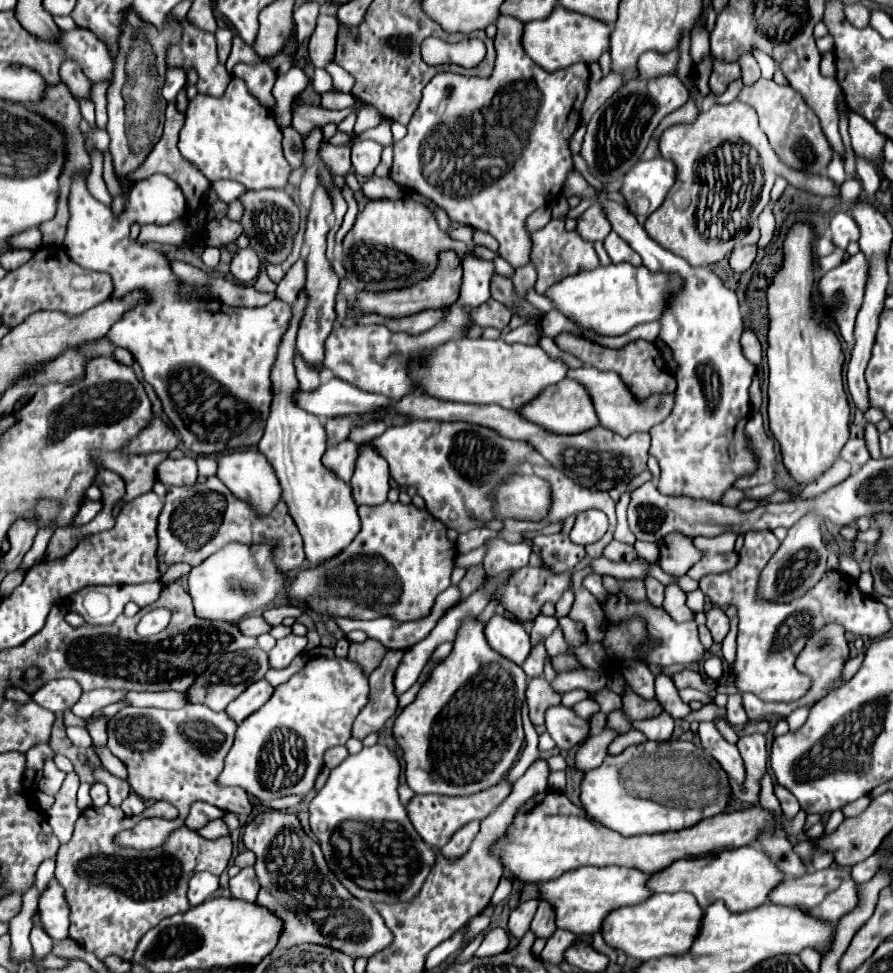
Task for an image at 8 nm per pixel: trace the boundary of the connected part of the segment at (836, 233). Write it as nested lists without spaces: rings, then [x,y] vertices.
[[[838,212],[832,220],[830,220],[830,230],[832,230],[832,242],[836,248],[846,250],[846,246],[850,242],[856,242],[860,232],[858,226],[854,224],[852,216],[848,212]]]

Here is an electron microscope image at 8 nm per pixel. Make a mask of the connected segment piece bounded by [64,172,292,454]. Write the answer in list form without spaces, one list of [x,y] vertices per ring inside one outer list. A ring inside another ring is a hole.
[[[78,172],[74,174],[74,180],[72,180],[72,186],[70,186],[70,196],[68,196],[68,208],[70,208],[70,224],[68,224],[68,232],[66,232],[66,238],[64,238],[64,248],[68,252],[68,256],[82,268],[88,268],[88,270],[100,270],[100,272],[108,272],[112,276],[112,282],[114,282],[114,290],[120,290],[120,296],[136,290],[136,288],[144,288],[150,296],[150,304],[146,306],[136,306],[132,308],[130,312],[126,312],[108,332],[110,340],[116,344],[116,346],[124,346],[128,348],[136,362],[140,364],[144,380],[148,384],[152,384],[154,392],[158,394],[158,398],[162,400],[162,408],[166,412],[166,416],[170,418],[170,422],[174,424],[174,428],[180,432],[182,436],[182,442],[184,446],[194,452],[194,454],[220,454],[224,450],[234,450],[234,448],[246,448],[246,446],[254,446],[258,444],[258,440],[262,438],[262,432],[264,432],[264,422],[270,414],[270,406],[272,406],[272,400],[274,400],[274,392],[272,392],[272,380],[270,380],[270,372],[272,372],[272,366],[276,362],[276,356],[278,356],[278,348],[280,348],[280,342],[282,342],[282,332],[286,332],[286,328],[290,326],[290,312],[292,312],[292,304],[280,300],[280,298],[274,298],[270,304],[266,306],[260,306],[260,308],[232,308],[232,306],[226,306],[214,298],[208,298],[208,300],[178,300],[178,296],[174,294],[176,292],[176,276],[174,272],[170,270],[168,266],[168,258],[148,246],[142,246],[138,244],[136,240],[130,238],[130,226],[132,224],[170,224],[172,220],[176,218],[182,218],[182,212],[186,208],[186,198],[182,194],[182,190],[178,188],[178,184],[174,180],[170,180],[168,176],[164,174],[152,174],[150,178],[146,180],[140,180],[134,184],[134,188],[130,188],[130,200],[128,200],[128,208],[120,214],[120,216],[114,216],[112,210],[108,206],[104,206],[102,202],[98,202],[88,190],[86,190],[86,172]]]

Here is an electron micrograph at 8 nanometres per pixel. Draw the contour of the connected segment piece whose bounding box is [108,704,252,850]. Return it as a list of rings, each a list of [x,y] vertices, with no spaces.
[[[188,704],[180,710],[128,706],[110,718],[108,748],[120,762],[124,762],[130,788],[140,798],[166,800],[178,808],[178,816],[174,820],[142,820],[140,828],[144,832],[134,832],[134,828],[126,830],[116,836],[116,842],[136,850],[152,850],[164,844],[166,836],[184,824],[190,804],[198,800],[210,802],[224,812],[250,814],[252,806],[242,788],[216,786],[216,776],[222,772],[234,734],[236,724],[226,712],[214,712],[202,704]]]

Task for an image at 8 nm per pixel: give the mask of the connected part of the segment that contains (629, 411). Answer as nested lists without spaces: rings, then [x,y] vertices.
[[[592,366],[568,370],[566,378],[578,380],[586,388],[586,392],[590,392],[590,400],[594,400],[594,410],[598,412],[600,424],[620,436],[630,436],[634,432],[648,432],[654,424],[662,422],[674,406],[674,394],[656,394],[640,404],[614,372],[600,372]]]

